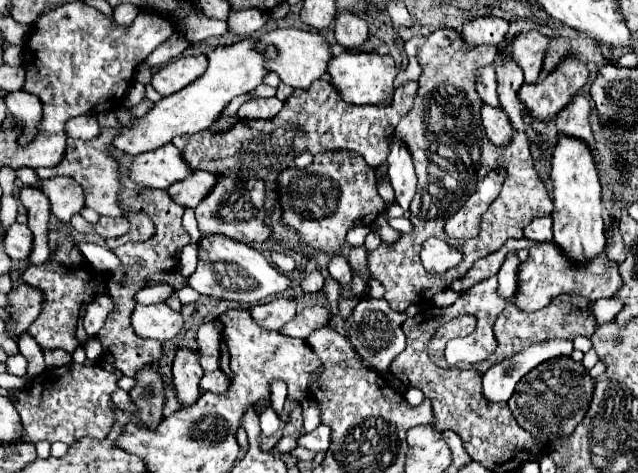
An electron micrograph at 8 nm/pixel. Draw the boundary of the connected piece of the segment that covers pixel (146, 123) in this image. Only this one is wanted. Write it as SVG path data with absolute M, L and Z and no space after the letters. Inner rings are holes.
M246 39L246 41L240 41L236 45L216 47L214 51L210 51L206 55L208 57L208 69L204 71L204 77L196 79L192 85L188 85L188 89L182 89L180 93L162 97L158 103L154 103L154 107L146 115L136 119L136 125L122 127L120 121L116 121L114 113L100 113L98 115L100 127L118 129L116 137L112 139L112 145L116 149L120 149L128 155L140 155L140 153L146 153L146 151L154 151L162 145L168 145L178 135L192 135L192 133L206 131L220 117L220 113L224 111L224 107L228 103L242 105L250 99L272 97L276 93L276 89L268 87L268 85L260 85L264 75L268 73L264 69L264 61L268 57L258 55L252 49L254 43L256 43L254 39ZM248 91L252 91L252 93L248 93ZM244 93L248 93L248 95L244 95Z

